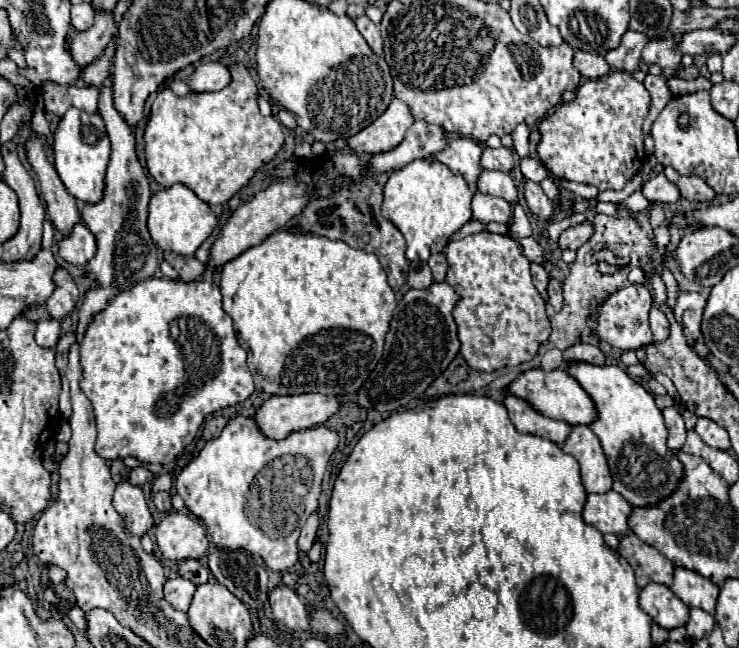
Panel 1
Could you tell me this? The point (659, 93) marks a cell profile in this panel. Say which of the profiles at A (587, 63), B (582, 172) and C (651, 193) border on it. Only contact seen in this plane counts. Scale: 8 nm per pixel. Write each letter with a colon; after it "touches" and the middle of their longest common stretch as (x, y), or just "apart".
A: apart
B: touches (649, 107)
C: apart

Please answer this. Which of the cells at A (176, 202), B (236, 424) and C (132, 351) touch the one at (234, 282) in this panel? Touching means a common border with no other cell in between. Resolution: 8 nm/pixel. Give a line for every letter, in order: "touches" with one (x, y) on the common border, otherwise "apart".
A: apart
B: apart
C: touches (236, 335)

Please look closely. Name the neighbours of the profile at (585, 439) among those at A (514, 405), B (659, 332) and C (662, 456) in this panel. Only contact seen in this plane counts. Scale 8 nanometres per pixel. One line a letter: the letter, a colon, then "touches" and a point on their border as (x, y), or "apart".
A: touches (567, 436)
B: apart
C: touches (604, 454)

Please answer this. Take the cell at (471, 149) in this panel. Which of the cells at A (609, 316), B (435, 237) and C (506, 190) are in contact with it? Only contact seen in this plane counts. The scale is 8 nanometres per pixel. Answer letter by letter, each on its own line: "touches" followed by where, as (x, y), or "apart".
A: apart
B: touches (453, 172)
C: touches (477, 179)

